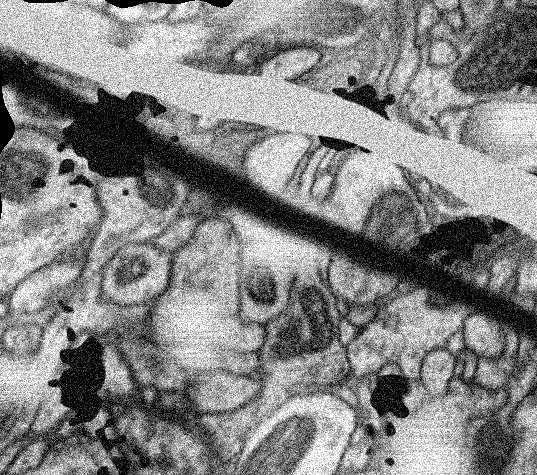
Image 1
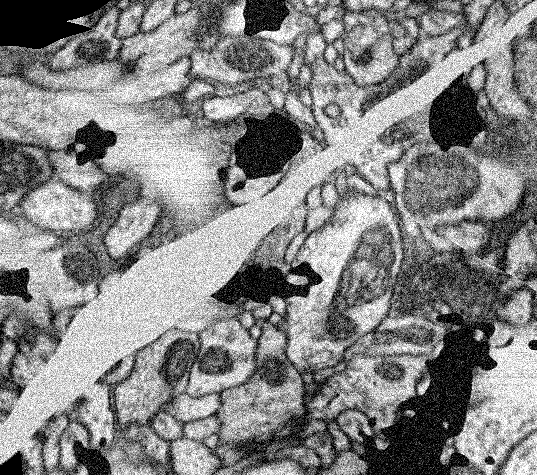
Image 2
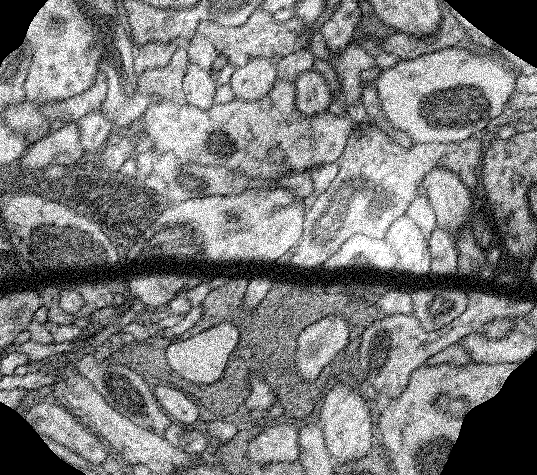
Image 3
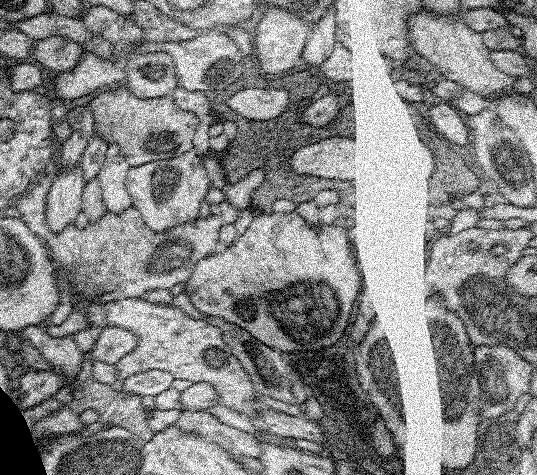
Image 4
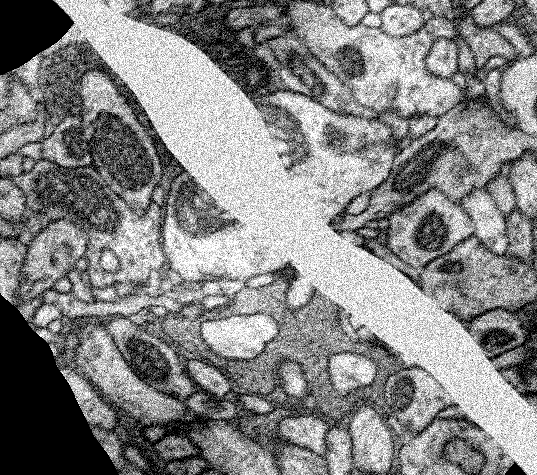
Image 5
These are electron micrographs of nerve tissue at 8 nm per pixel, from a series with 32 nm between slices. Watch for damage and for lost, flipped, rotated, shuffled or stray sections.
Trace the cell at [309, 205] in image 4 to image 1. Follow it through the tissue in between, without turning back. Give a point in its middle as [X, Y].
[303, 351]

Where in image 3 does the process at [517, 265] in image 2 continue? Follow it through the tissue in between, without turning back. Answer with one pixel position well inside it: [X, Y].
[29, 118]

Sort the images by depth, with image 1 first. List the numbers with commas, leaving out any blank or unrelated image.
1, 3, 5, 4, 2

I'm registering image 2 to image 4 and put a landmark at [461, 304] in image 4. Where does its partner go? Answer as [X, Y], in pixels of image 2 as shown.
[399, 142]

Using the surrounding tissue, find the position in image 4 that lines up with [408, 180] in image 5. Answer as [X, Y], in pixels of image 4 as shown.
[178, 247]

